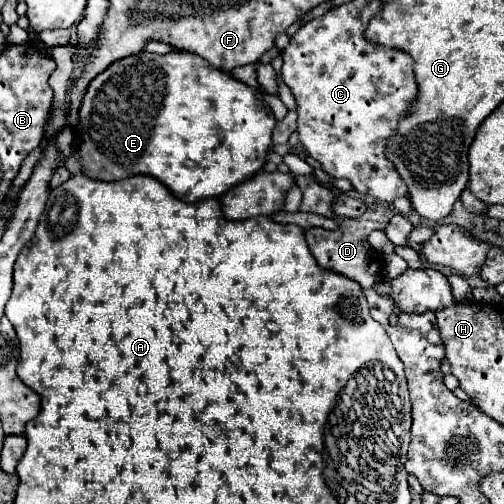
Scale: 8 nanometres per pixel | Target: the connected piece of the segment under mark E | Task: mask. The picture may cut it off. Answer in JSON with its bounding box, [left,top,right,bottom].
[77,51,277,203]

